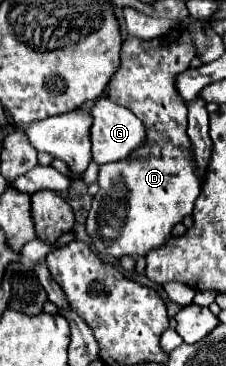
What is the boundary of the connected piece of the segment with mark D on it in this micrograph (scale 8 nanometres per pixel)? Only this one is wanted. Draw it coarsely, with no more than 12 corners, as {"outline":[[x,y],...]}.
{"outline":[[187,29],[121,47],[109,99],[147,143],[101,165],[95,253],[145,257],[193,213]]}

